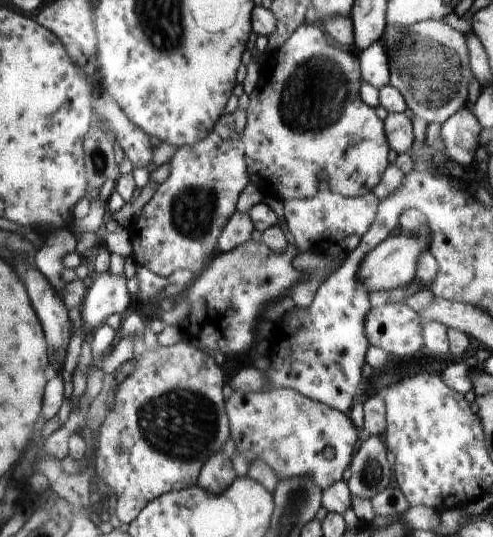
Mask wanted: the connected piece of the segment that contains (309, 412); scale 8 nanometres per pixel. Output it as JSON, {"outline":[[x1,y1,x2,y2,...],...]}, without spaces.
{"outline":[[273,389,273,391,265,391,265,393,251,391,245,395,241,391,233,391,225,403,227,403,225,409,227,409,229,421,231,421,233,443,235,443,237,453,243,459,247,459,251,465,253,465,253,461,265,461,265,465,271,467,271,471,277,475,279,481,311,475,313,483,325,491,331,485,337,485,339,481,343,481,345,469,349,465,353,465,359,431,355,429,349,415,345,415,337,409,331,409,325,403,313,401,293,389]]}

